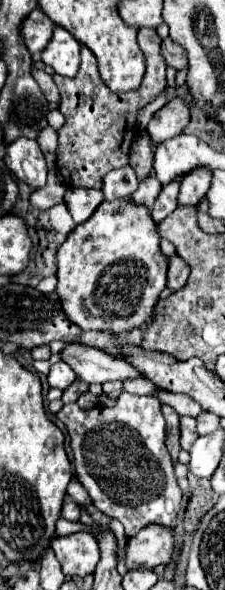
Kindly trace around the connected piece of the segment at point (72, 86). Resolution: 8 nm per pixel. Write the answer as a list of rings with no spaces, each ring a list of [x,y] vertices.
[[[153,28],[139,30],[139,46],[147,58],[147,72],[139,90],[113,94],[105,88],[105,82],[99,76],[97,60],[89,48],[81,48],[81,66],[75,78],[63,78],[53,74],[53,80],[61,92],[59,110],[65,116],[63,128],[59,134],[57,148],[57,170],[63,176],[65,184],[71,188],[97,188],[103,186],[103,176],[109,170],[123,168],[129,164],[129,148],[135,138],[135,118],[137,112],[153,102],[165,88],[165,60],[161,56],[161,38]]]

